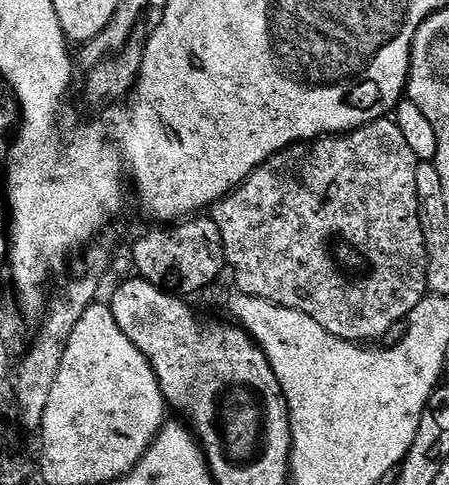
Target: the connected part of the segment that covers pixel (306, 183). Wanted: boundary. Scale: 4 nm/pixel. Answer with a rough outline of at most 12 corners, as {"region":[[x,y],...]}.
{"region":[[397,120],[212,213],[241,292],[377,342],[428,293]]}

